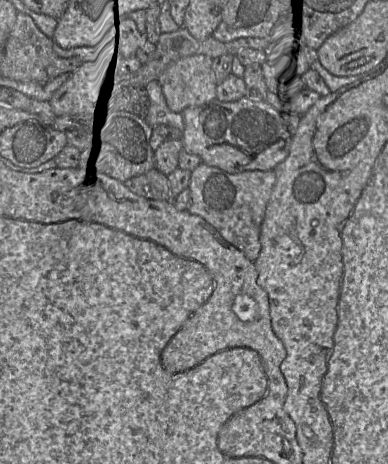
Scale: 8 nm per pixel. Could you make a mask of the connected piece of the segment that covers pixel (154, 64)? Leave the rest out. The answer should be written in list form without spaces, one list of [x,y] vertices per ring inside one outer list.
[[[180,27],[174,32],[161,34],[157,44],[155,45],[156,49],[152,59],[146,64],[142,64],[139,70],[125,81],[119,81],[114,83],[111,87],[104,89],[99,96],[99,103],[96,104],[96,106],[108,106],[114,99],[119,99],[136,88],[145,88],[148,83],[157,81],[162,72],[170,64],[181,58],[202,54],[214,59],[223,54],[236,54],[244,48],[265,50],[270,44],[269,37],[240,38],[228,43],[223,43],[210,36],[202,41],[198,41],[193,38],[185,28]]]

